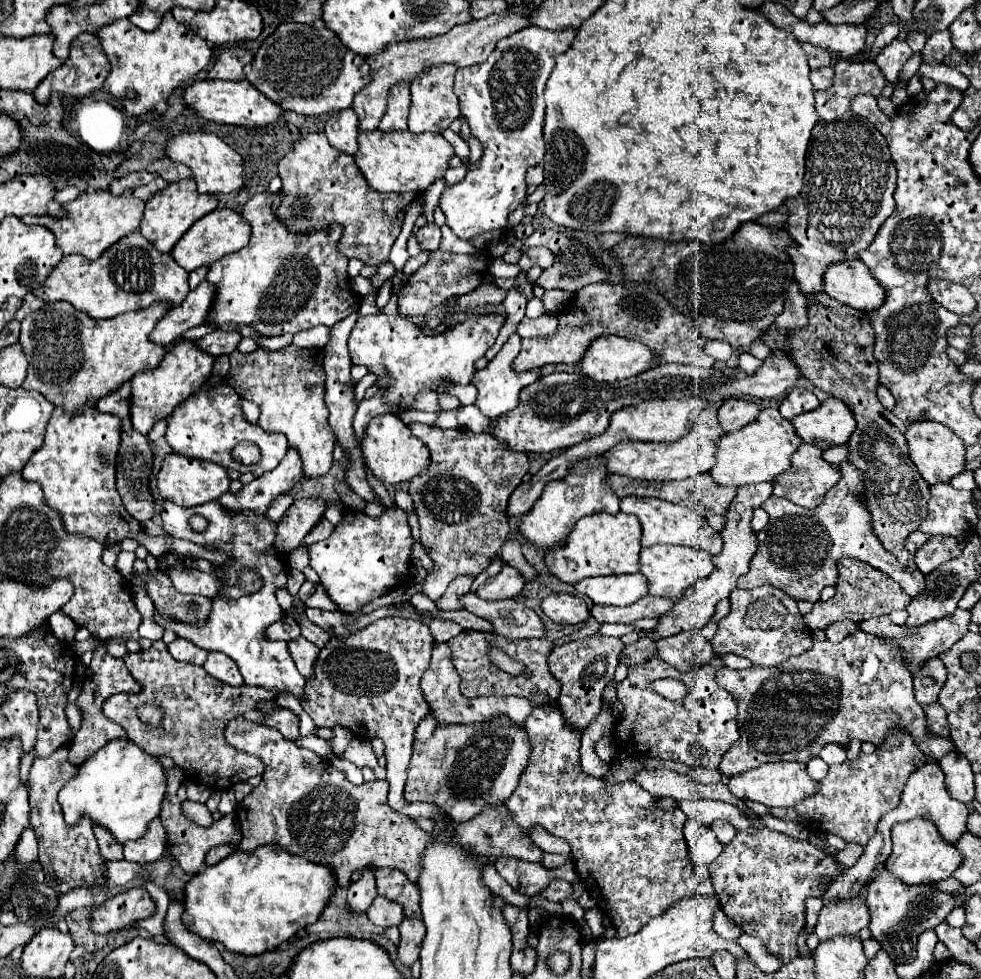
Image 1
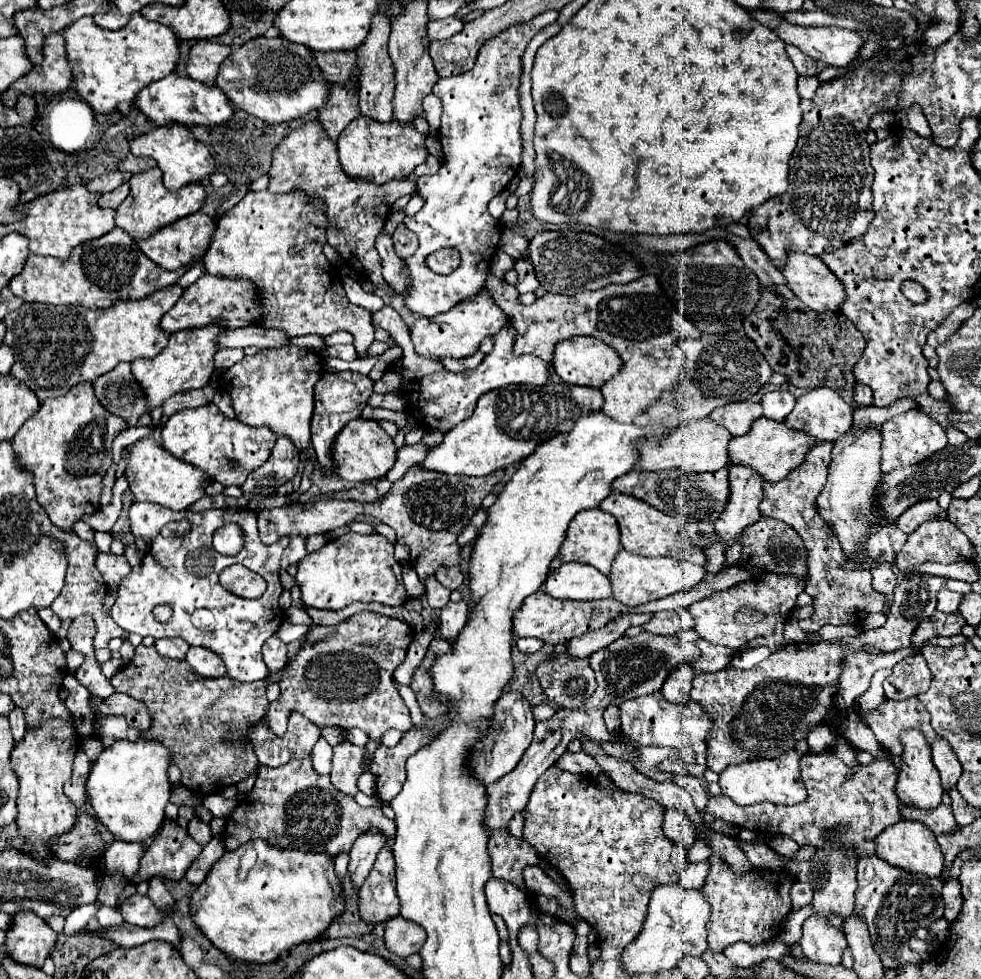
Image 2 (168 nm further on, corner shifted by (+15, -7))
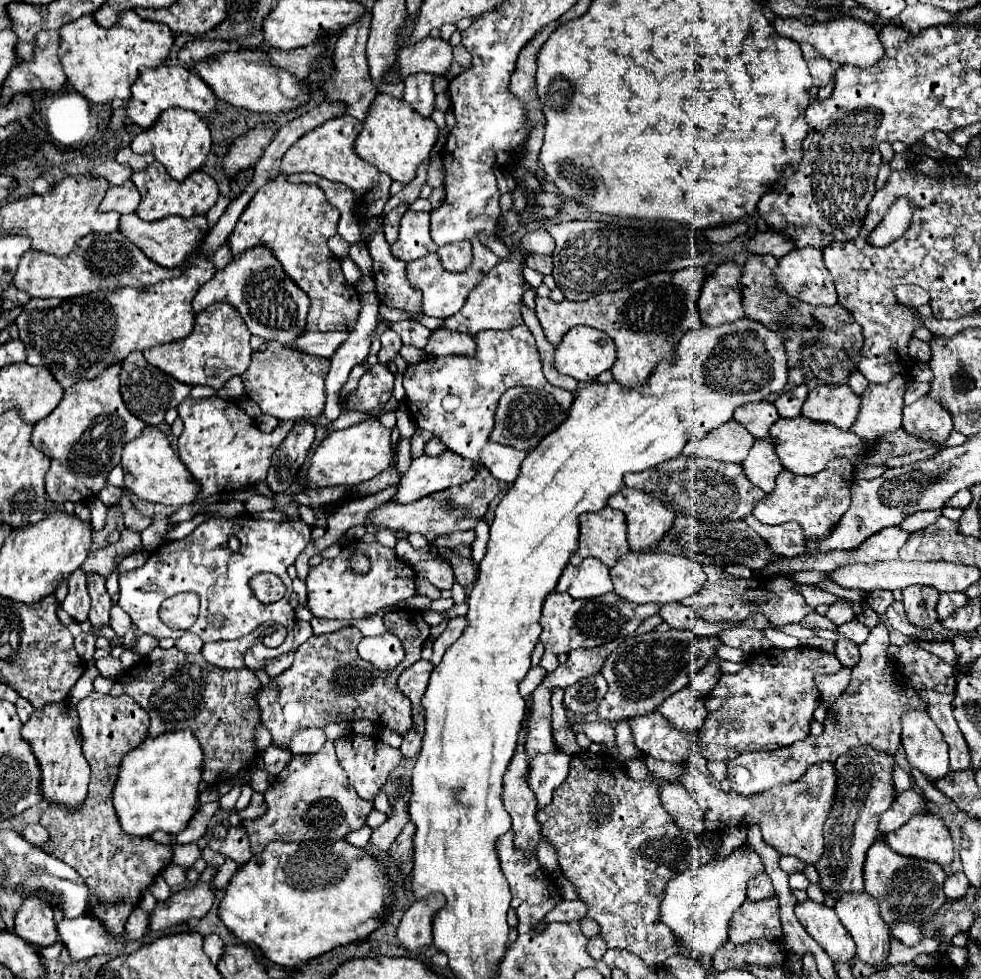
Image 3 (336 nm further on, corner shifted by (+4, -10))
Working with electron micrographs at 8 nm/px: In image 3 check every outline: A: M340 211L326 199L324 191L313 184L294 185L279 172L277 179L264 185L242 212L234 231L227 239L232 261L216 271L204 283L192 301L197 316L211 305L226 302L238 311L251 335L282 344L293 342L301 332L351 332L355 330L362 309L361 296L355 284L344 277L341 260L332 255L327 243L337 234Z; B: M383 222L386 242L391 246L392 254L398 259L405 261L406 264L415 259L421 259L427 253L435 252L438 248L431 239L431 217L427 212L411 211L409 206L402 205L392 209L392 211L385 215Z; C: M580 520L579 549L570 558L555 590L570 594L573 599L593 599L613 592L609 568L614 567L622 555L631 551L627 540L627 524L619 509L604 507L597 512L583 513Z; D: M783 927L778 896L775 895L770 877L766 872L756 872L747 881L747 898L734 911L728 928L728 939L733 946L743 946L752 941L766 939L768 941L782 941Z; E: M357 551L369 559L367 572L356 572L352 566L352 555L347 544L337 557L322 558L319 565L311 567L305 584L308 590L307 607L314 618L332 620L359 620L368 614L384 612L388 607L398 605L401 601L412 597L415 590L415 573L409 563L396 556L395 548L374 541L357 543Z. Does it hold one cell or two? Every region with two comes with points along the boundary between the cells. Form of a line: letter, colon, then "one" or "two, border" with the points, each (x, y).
A: two, border (232, 258), (256, 246), (266, 248), (283, 272), (308, 298), (305, 329)
B: two, border (408, 208), (399, 220), (397, 239), (390, 245)
C: two, border (569, 564), (575, 565), (586, 556), (593, 556), (609, 567)
D: two, border (774, 894), (756, 900), (747, 898)
E: one

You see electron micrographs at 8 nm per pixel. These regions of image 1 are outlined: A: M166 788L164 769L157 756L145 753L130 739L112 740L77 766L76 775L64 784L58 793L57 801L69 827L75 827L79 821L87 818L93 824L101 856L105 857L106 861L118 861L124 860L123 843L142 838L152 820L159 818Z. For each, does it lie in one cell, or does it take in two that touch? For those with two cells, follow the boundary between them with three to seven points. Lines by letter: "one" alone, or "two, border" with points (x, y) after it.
A: two, border (93, 825), (97, 824), (105, 828), (122, 844)

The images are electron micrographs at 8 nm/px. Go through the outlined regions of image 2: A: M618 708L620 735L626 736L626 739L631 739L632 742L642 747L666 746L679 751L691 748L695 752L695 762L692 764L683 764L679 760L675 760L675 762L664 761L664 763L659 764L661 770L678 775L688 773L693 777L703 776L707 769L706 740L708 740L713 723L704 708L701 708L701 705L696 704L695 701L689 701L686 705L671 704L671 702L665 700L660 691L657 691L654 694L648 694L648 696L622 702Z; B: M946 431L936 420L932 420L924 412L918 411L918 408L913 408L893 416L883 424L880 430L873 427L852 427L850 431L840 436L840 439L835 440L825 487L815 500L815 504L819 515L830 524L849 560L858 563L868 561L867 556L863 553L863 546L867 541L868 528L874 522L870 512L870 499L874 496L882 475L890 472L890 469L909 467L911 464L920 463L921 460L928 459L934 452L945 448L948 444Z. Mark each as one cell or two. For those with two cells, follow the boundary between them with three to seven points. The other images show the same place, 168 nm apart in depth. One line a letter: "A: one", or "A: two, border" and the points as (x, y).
A: one
B: two, border (880, 430), (879, 468), (883, 473)

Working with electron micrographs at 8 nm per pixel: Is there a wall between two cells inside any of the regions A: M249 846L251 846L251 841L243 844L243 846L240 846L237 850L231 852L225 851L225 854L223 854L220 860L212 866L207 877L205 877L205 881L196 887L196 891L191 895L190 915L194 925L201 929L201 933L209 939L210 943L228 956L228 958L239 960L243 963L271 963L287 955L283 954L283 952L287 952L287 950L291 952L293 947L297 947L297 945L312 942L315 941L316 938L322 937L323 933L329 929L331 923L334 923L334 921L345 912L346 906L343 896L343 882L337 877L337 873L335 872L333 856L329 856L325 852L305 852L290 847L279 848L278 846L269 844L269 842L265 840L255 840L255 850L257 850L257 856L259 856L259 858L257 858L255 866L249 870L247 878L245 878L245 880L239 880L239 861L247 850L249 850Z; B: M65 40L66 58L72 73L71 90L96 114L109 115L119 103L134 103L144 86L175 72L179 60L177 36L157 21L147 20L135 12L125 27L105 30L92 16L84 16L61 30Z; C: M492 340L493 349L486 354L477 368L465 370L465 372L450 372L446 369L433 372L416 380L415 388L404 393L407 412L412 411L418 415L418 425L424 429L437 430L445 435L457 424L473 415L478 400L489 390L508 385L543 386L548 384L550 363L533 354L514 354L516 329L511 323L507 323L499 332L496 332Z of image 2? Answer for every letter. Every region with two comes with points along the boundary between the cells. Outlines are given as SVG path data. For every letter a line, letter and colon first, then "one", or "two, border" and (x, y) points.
A: one
B: one
C: one

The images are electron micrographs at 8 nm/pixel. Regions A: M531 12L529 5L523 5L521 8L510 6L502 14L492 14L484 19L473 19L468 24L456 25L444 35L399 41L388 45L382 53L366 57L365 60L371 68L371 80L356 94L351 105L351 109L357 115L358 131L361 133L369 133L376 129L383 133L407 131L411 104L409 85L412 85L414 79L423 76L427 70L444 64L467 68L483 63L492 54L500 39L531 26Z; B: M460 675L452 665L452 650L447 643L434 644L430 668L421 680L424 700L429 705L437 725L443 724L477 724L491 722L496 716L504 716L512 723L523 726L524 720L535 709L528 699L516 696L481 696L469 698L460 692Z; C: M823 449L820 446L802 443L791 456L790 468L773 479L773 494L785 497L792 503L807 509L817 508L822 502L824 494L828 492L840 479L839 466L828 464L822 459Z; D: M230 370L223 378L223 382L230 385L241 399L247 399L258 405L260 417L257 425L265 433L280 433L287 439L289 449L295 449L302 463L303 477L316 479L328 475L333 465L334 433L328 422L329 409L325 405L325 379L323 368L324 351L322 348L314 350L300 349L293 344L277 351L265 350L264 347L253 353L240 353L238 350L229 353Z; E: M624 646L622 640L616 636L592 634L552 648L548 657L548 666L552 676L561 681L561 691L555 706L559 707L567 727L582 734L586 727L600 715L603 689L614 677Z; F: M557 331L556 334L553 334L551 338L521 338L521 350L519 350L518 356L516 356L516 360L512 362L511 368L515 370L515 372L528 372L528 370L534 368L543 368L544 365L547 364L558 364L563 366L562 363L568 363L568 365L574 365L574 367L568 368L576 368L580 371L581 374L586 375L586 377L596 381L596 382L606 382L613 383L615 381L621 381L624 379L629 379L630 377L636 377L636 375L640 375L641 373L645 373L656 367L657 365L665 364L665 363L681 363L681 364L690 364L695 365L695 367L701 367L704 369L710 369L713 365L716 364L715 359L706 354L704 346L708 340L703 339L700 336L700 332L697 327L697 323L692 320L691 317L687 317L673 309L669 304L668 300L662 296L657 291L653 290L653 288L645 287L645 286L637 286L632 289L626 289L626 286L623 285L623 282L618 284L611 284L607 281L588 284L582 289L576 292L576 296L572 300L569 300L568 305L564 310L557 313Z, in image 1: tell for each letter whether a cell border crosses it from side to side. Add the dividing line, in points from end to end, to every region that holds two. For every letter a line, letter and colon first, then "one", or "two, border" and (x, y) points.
A: two, border (408, 86), (405, 83), (397, 83), (391, 87), (378, 128)
B: one
C: one
D: one
E: one
F: two, border (660, 362), (655, 353), (640, 340), (616, 334), (603, 334), (588, 346), (577, 367)

